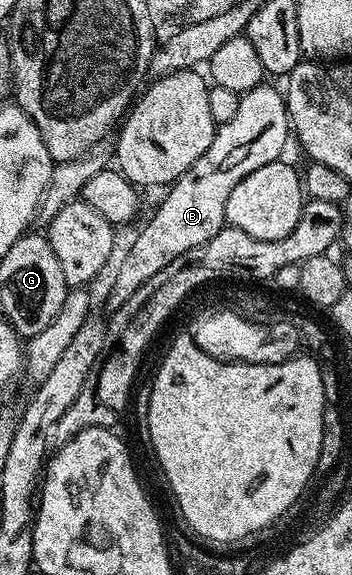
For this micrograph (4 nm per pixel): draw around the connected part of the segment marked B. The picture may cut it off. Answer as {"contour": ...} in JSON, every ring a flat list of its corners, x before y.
{"contour":[[262,83,251,91,242,93,234,117,214,128,211,147,207,147,207,151,203,151,203,155,199,155,199,159,195,159,195,163,191,163,191,167,183,171,183,175,179,175,179,179,168,186,166,193,169,194,158,203,157,210,149,217,149,222,138,231,137,238,130,243,129,250,126,251,125,258,113,277,113,290,109,293,108,308,118,309,142,283,147,283,147,279,151,279,151,275,163,271,163,267,167,267,171,259,179,259,179,255,200,245,206,245,220,229,226,228,225,208,231,191,235,191,235,183,251,175,251,171,259,171,259,167,278,160,284,154,281,152,288,141,291,141,291,126,282,90,272,89,268,83]]}

